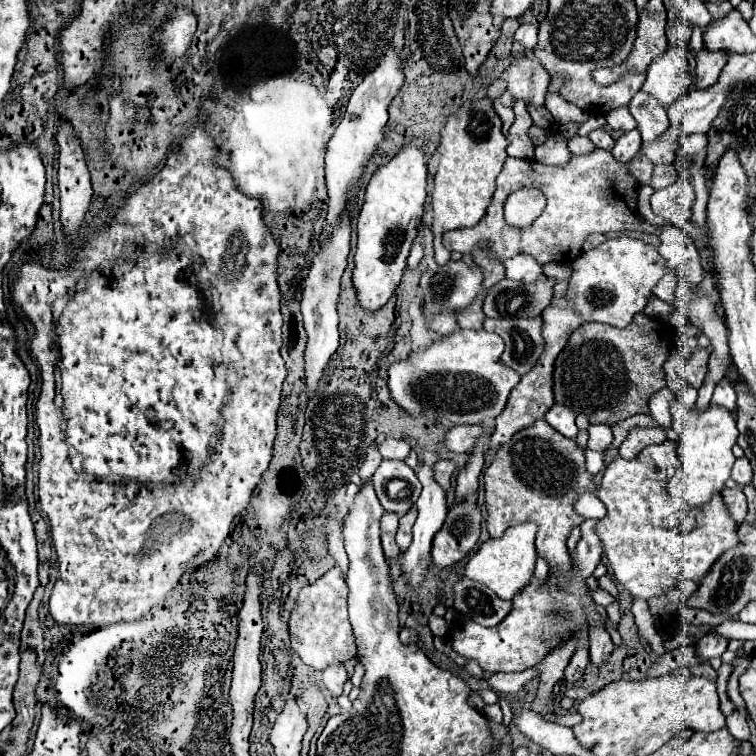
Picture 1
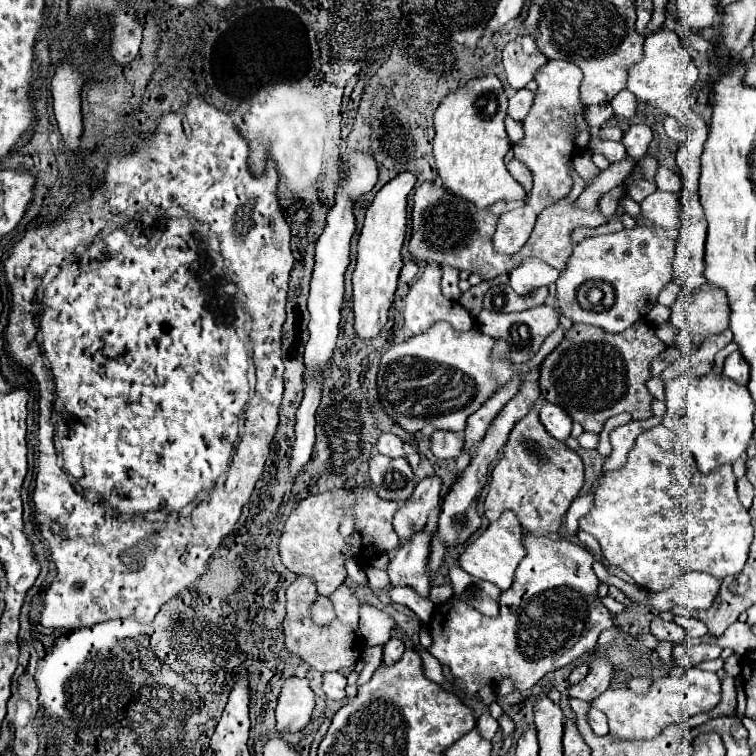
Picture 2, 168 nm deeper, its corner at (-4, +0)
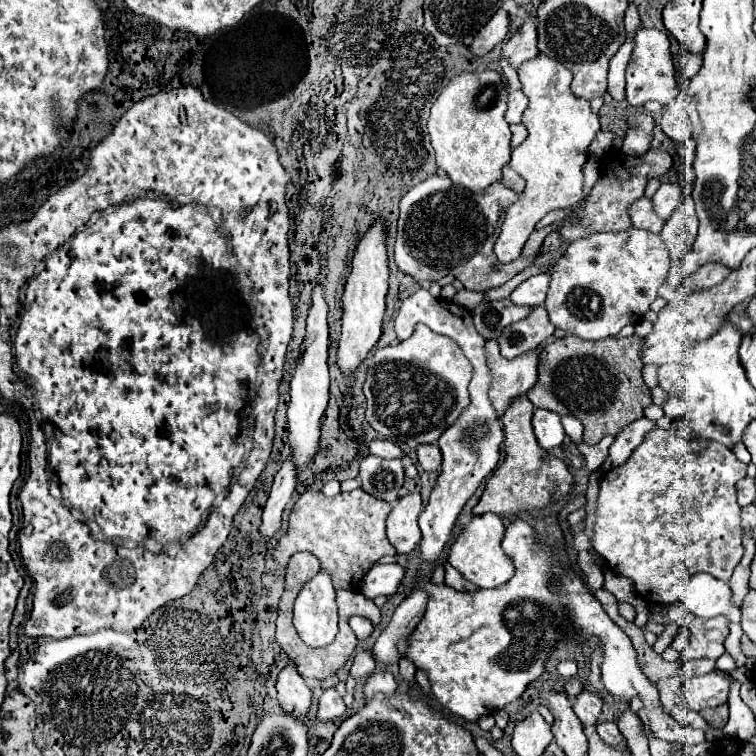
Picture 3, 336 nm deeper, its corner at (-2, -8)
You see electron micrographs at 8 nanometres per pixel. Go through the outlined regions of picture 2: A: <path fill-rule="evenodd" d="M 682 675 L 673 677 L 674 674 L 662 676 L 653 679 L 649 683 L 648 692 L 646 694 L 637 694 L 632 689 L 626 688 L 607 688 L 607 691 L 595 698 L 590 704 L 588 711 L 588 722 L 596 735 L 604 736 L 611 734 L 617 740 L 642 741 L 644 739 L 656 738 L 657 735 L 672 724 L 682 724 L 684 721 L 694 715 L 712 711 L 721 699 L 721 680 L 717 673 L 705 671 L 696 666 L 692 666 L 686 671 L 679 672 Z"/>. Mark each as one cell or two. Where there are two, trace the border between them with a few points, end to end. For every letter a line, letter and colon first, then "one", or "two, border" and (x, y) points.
A: two, border (590, 706), (594, 706), (605, 715), (609, 733)

